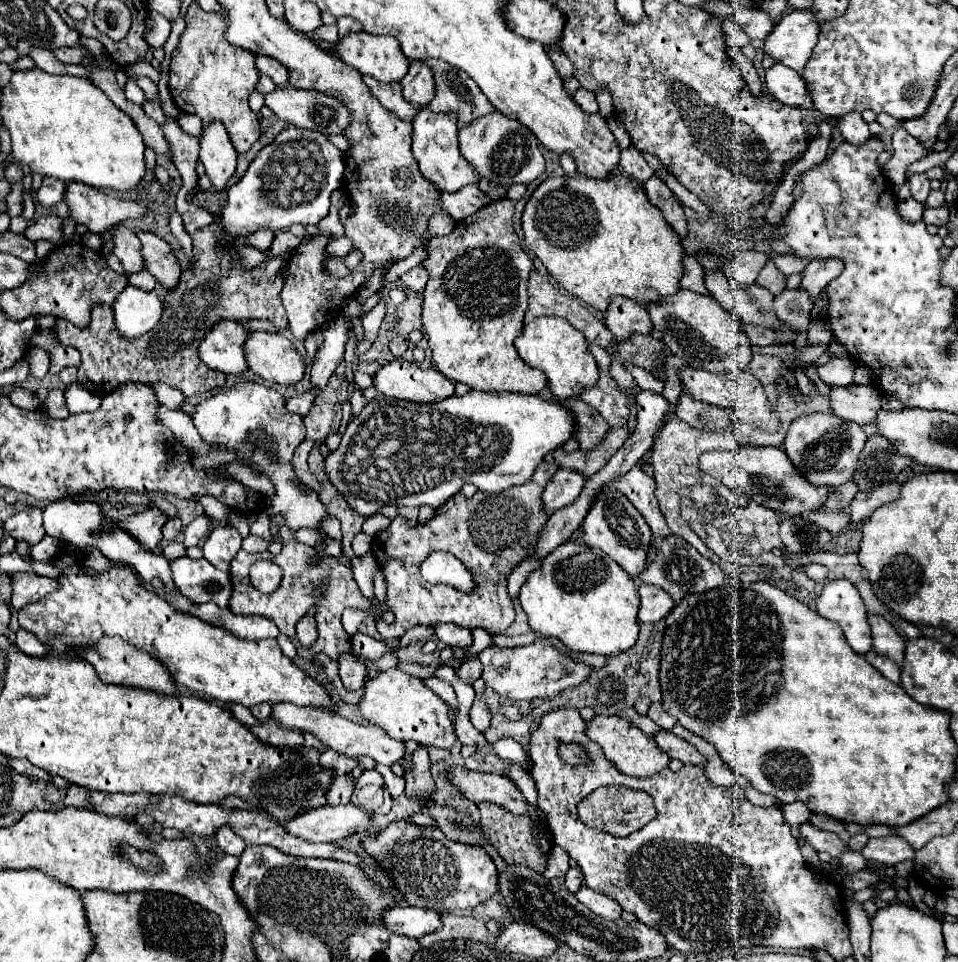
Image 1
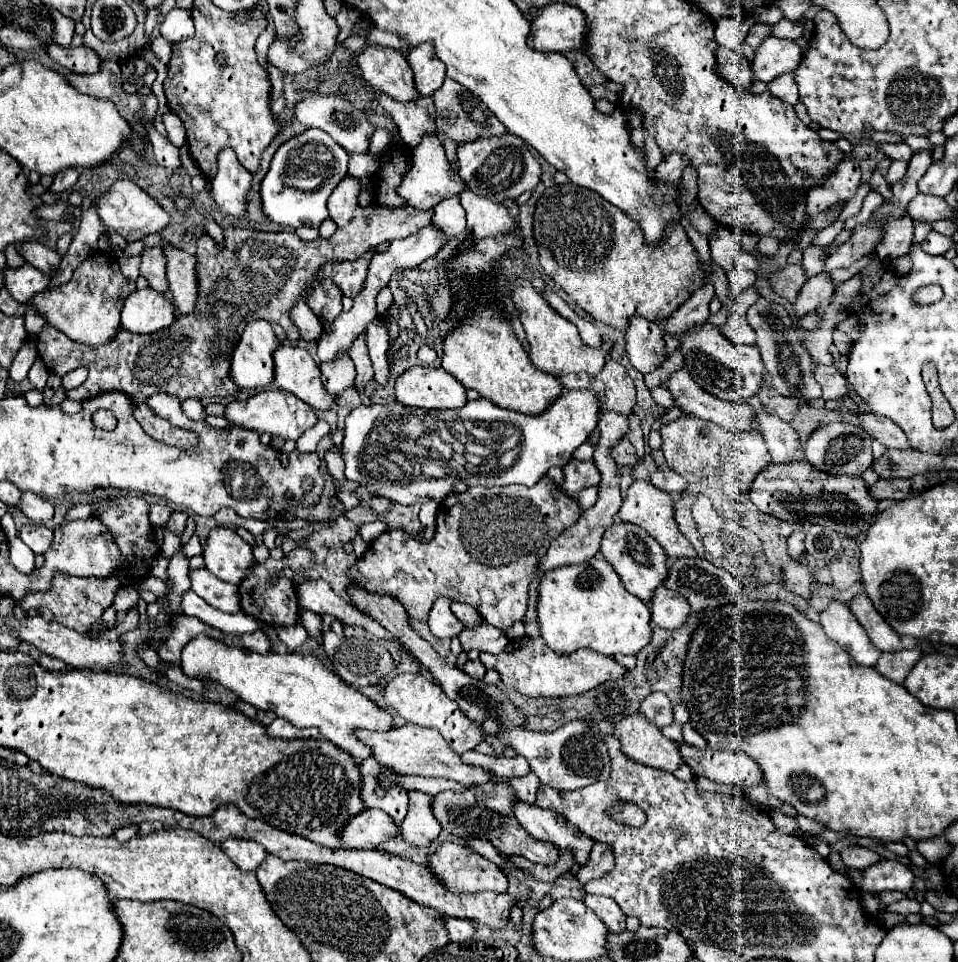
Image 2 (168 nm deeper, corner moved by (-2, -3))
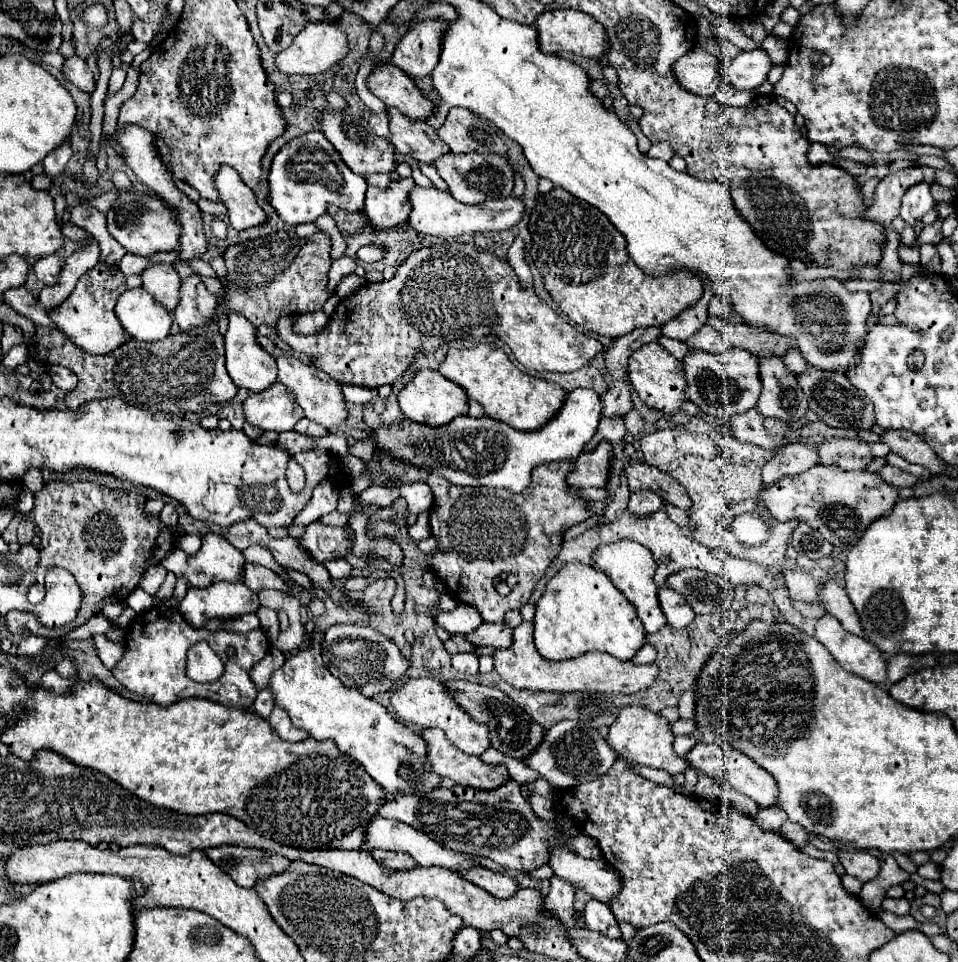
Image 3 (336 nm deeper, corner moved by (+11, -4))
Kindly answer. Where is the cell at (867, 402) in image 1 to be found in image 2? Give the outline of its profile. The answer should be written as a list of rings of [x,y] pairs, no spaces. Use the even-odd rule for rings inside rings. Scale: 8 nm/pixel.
[[[861,409],[855,415],[857,415],[861,429],[867,431],[873,439],[883,443],[885,447],[895,447],[895,449],[911,447],[905,433],[901,431],[901,427],[895,421],[875,415],[875,413],[869,413],[869,411],[861,411]]]

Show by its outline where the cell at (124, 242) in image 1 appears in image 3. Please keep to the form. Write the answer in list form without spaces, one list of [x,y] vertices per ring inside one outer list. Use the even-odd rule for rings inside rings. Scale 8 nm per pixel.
[[[154,264],[148,270],[144,270],[142,274],[144,280],[144,288],[168,310],[174,312],[180,300],[180,286],[182,280],[180,276],[172,270],[170,264]]]

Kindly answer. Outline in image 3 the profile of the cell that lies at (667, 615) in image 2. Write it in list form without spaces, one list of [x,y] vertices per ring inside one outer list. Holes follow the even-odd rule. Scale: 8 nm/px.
[[[662,588],[658,592],[658,598],[660,598],[662,612],[668,618],[668,626],[672,626],[672,628],[686,628],[694,620],[696,614],[692,612],[692,608],[686,602],[686,598],[680,596],[678,592],[674,592],[672,588]]]

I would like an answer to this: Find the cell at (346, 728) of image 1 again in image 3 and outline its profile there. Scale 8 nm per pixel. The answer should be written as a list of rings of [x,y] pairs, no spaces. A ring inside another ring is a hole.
[[[428,728],[424,730],[422,738],[428,742],[428,760],[432,762],[432,768],[434,772],[438,772],[440,776],[444,778],[452,778],[456,784],[462,784],[462,786],[472,786],[472,788],[478,788],[478,790],[496,790],[500,788],[502,784],[506,784],[510,780],[510,774],[508,774],[508,768],[504,764],[486,764],[482,762],[478,756],[470,756],[470,754],[464,754],[462,750],[458,750],[442,730],[436,730],[436,728]]]

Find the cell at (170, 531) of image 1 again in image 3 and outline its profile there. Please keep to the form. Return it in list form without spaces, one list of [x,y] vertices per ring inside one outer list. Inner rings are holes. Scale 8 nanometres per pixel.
[[[166,504],[160,512],[160,520],[164,520],[164,524],[168,524],[170,528],[174,528],[178,524],[178,510],[174,504]]]

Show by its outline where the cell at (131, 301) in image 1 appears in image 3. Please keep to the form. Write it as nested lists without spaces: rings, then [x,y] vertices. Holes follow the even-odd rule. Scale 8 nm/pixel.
[[[144,288],[126,290],[118,298],[116,316],[132,338],[146,342],[164,340],[172,326],[168,310],[158,304]]]

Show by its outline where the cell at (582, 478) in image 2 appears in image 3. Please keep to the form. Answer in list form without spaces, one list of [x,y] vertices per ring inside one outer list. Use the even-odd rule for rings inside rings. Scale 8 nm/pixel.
[[[600,442],[594,452],[582,452],[576,458],[576,468],[568,476],[568,482],[576,488],[604,488],[610,478],[610,462],[614,450],[610,442]]]

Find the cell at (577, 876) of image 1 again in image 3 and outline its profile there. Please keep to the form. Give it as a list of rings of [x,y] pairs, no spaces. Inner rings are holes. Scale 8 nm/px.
[[[510,780],[510,784],[502,784],[500,788],[496,788],[496,792],[452,786],[436,788],[436,792],[428,792],[428,796],[388,796],[386,804],[382,804],[380,808],[380,816],[420,828],[444,848],[484,856],[504,868],[522,872],[530,872],[548,864],[550,850],[554,846],[568,846],[574,854],[588,860],[602,858],[600,846],[584,830],[576,830],[572,838],[564,840],[554,822],[540,820],[530,808],[530,802],[522,798],[520,784],[516,780]]]

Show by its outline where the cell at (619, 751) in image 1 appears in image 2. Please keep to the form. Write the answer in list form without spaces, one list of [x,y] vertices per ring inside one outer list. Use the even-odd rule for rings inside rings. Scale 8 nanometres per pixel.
[[[633,713],[613,727],[613,737],[619,739],[621,751],[647,767],[675,771],[683,761],[677,743],[663,737],[661,731],[649,723],[641,713]]]

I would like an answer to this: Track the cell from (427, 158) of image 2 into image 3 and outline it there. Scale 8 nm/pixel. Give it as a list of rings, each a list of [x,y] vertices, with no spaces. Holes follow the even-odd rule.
[[[402,178],[400,182],[392,182],[388,190],[368,186],[364,212],[376,230],[400,226],[408,220],[410,216],[408,190],[412,186],[414,186],[412,178]]]

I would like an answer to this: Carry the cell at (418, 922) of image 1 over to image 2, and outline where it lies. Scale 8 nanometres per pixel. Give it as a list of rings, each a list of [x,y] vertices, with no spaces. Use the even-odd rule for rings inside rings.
[[[445,917],[445,929],[449,931],[449,939],[451,941],[457,941],[457,943],[463,943],[463,941],[469,941],[471,935],[473,935],[473,927],[467,919],[457,919],[457,917]]]

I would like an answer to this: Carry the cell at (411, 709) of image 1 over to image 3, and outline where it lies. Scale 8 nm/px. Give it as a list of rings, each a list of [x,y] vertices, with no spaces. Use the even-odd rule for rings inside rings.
[[[410,678],[402,688],[398,688],[392,694],[392,706],[396,714],[404,722],[418,724],[422,728],[440,728],[446,732],[446,736],[452,740],[452,744],[458,744],[458,748],[472,756],[482,756],[492,744],[488,726],[472,720],[452,698],[446,686],[440,686],[434,678]]]

